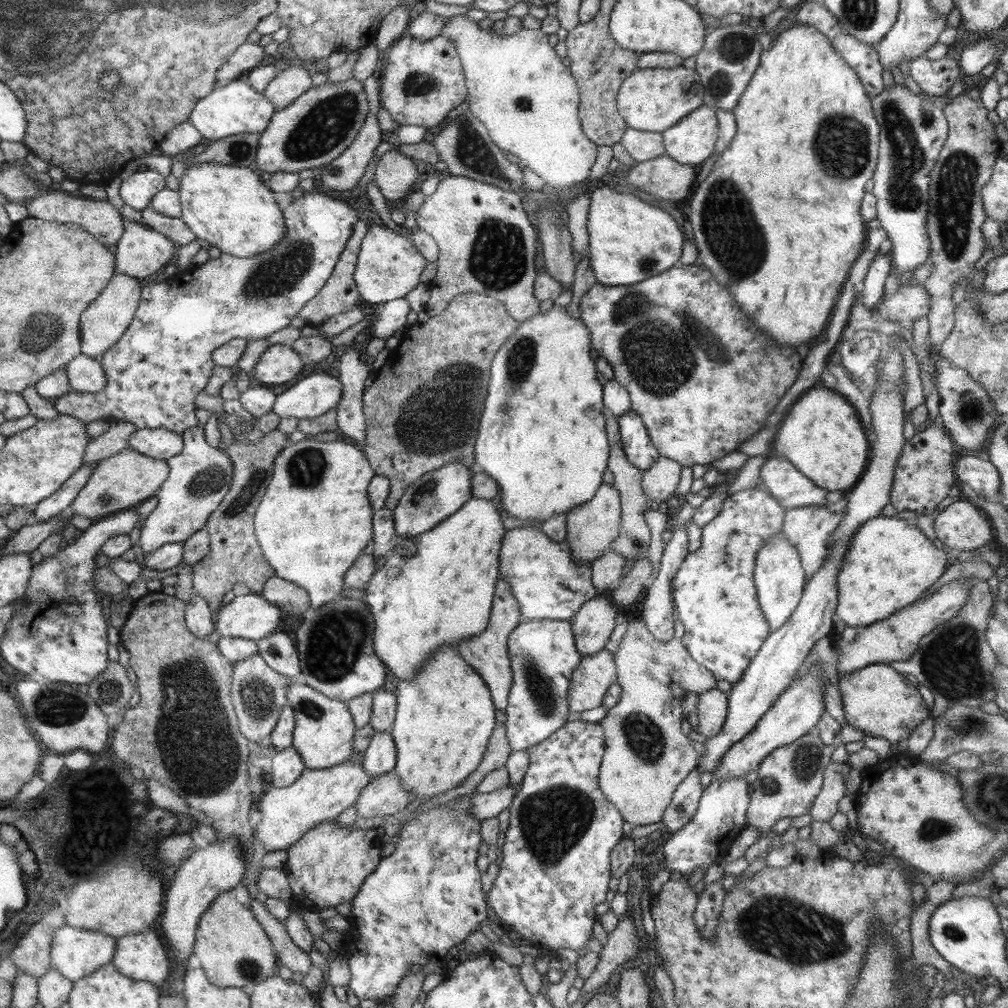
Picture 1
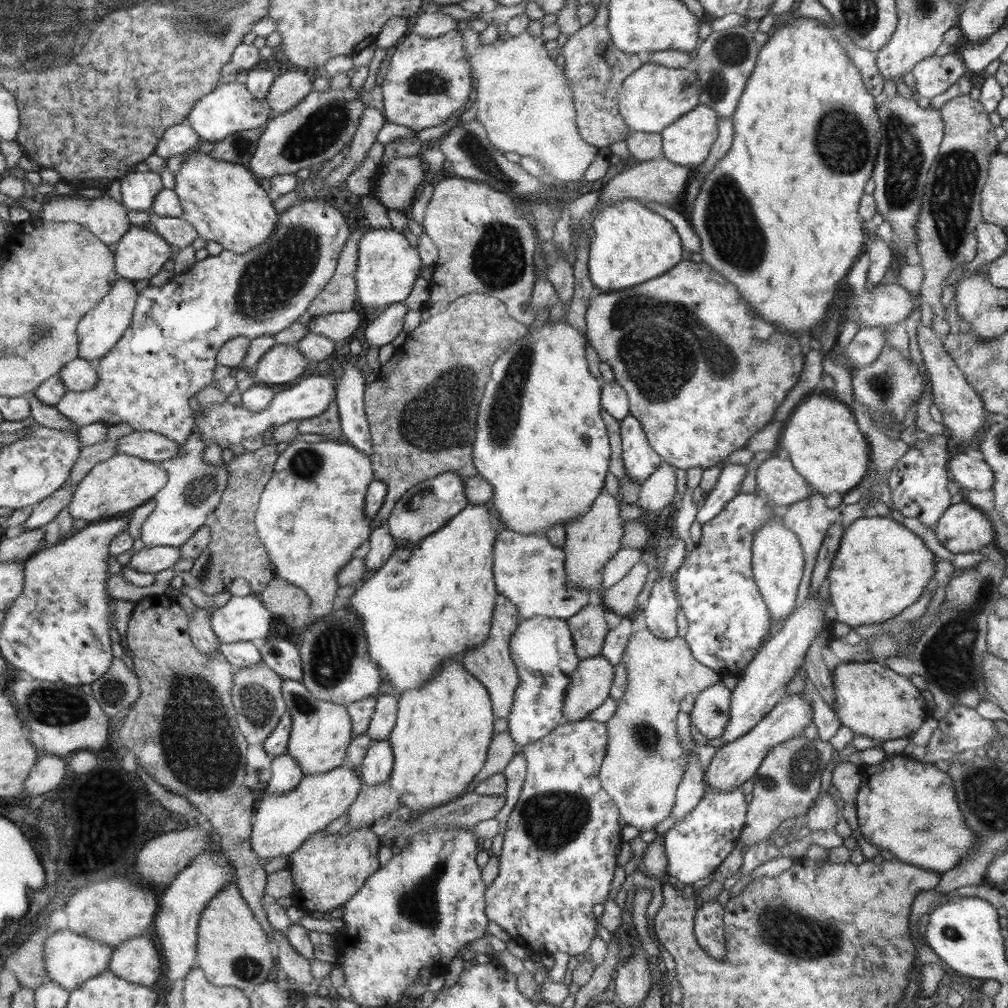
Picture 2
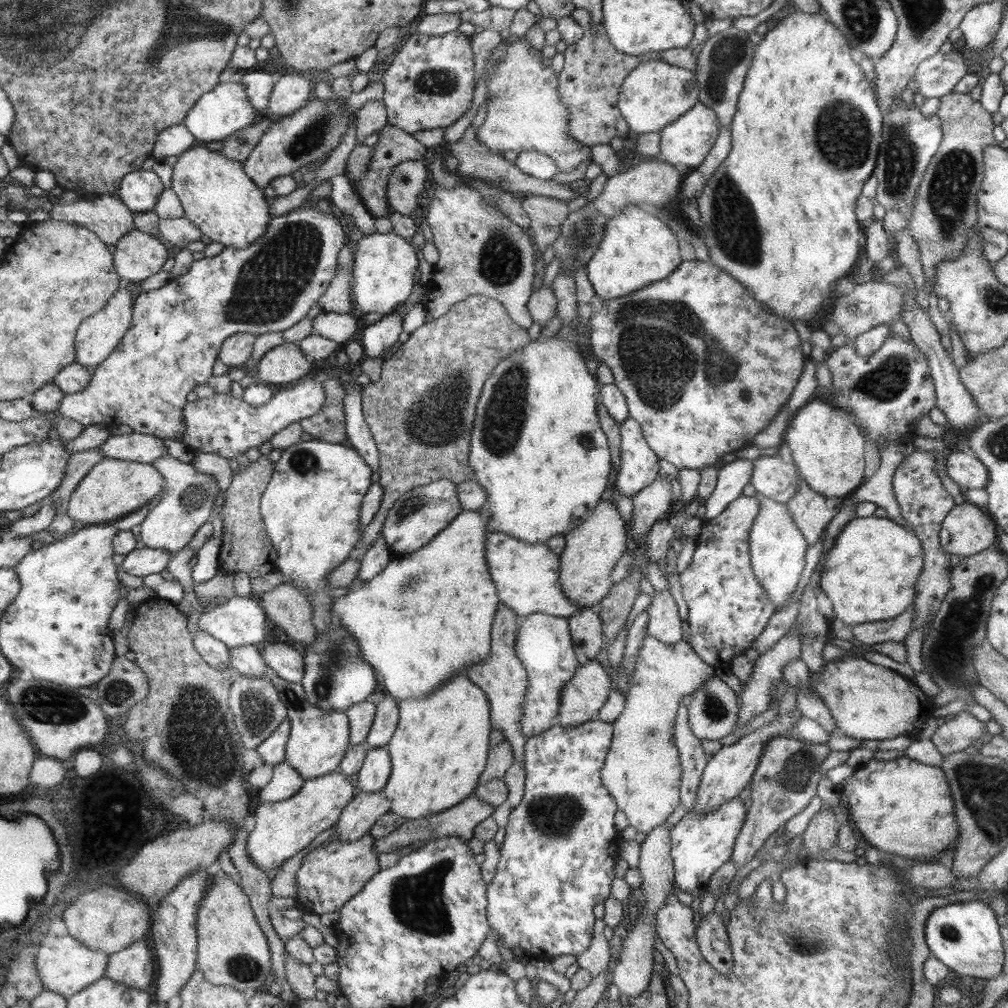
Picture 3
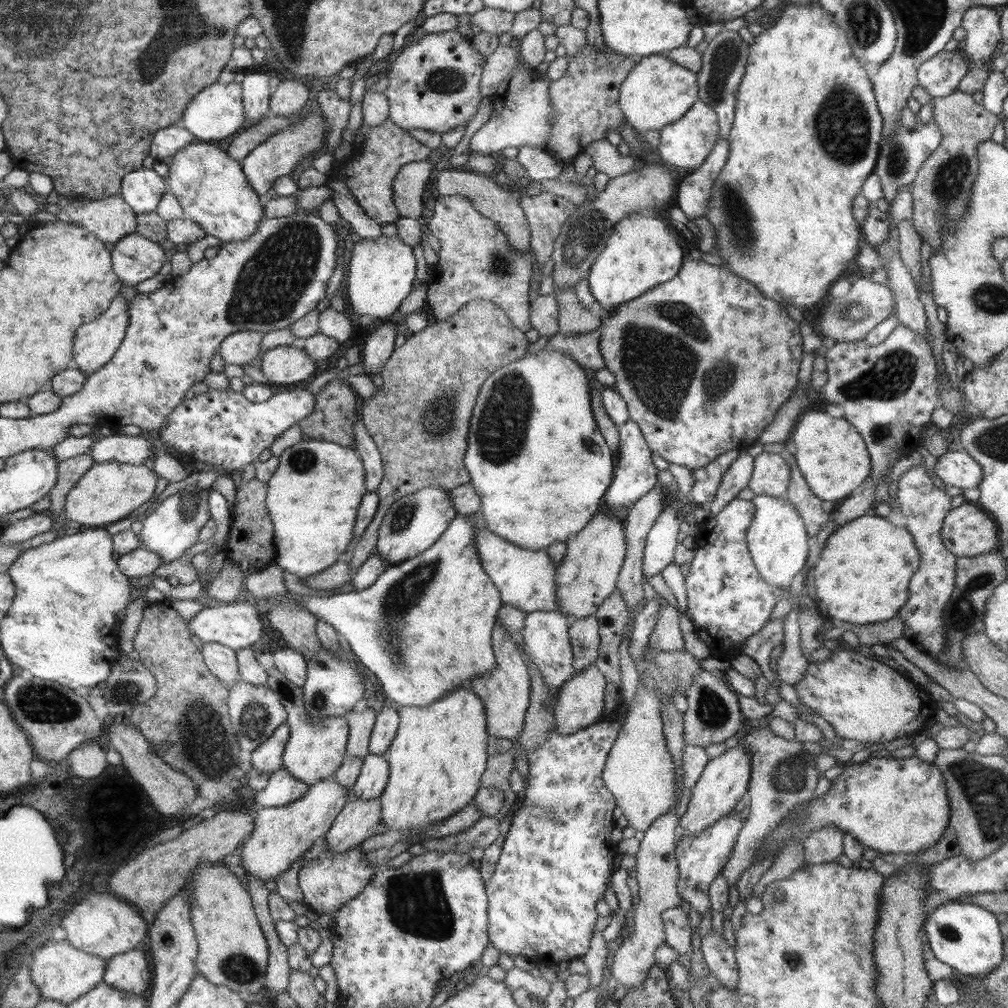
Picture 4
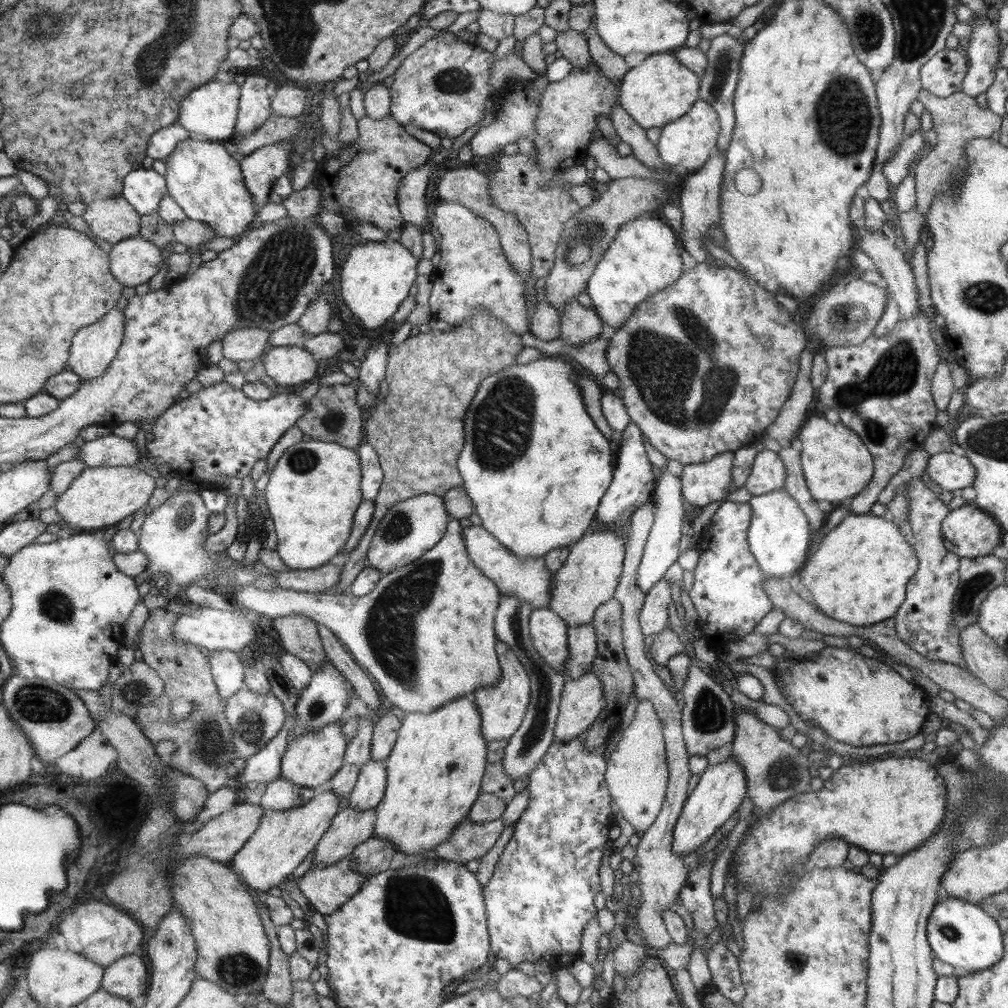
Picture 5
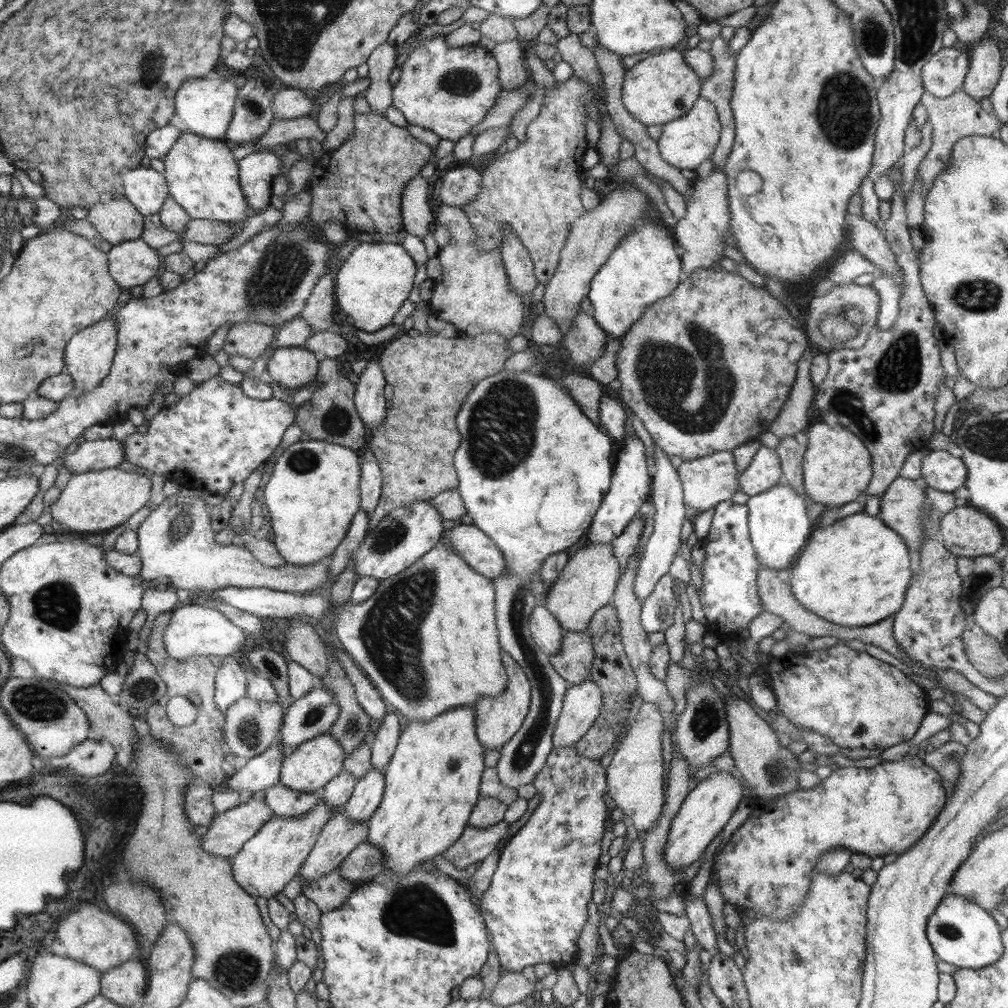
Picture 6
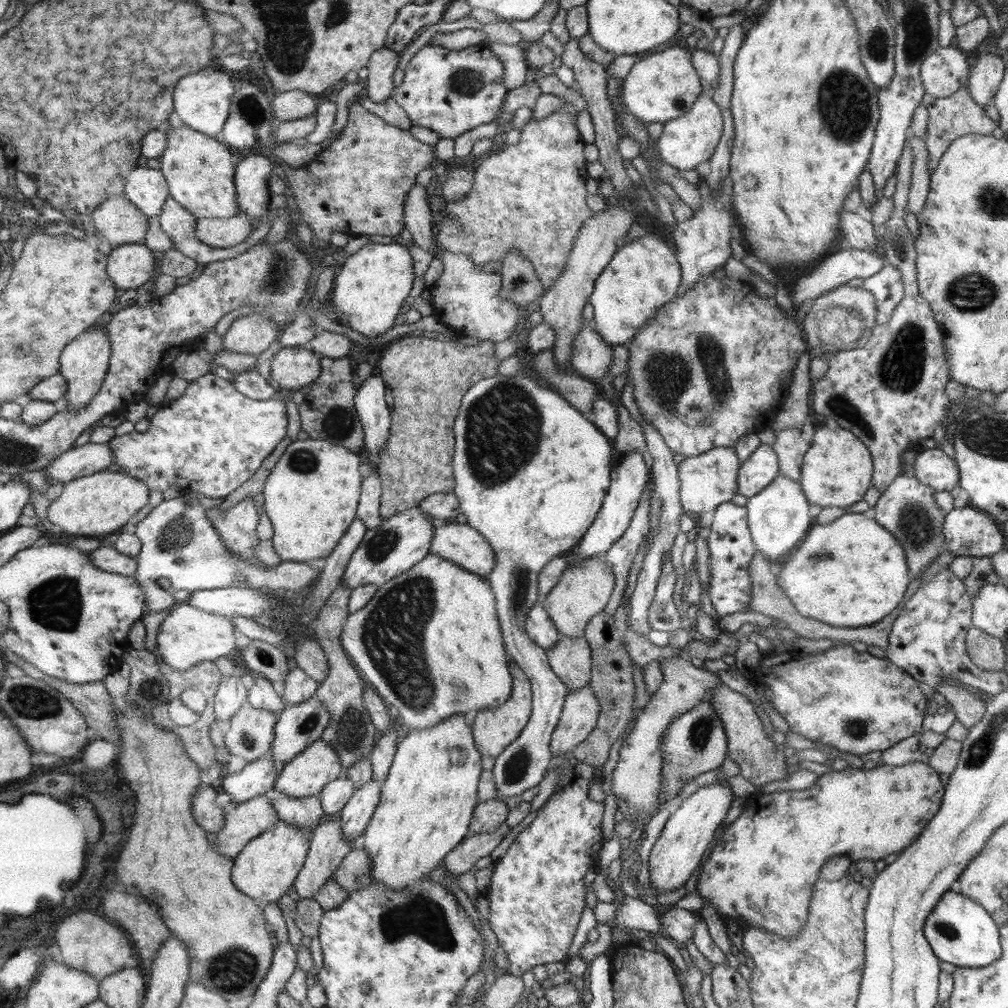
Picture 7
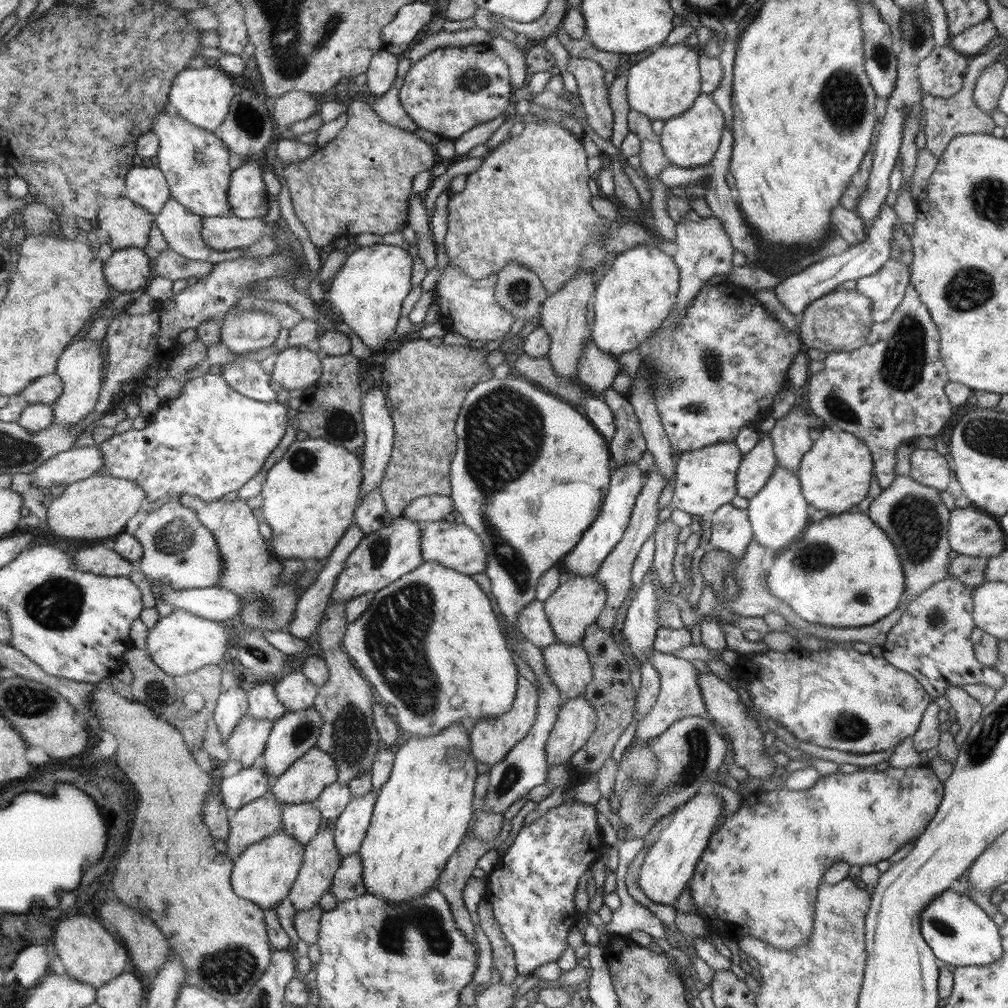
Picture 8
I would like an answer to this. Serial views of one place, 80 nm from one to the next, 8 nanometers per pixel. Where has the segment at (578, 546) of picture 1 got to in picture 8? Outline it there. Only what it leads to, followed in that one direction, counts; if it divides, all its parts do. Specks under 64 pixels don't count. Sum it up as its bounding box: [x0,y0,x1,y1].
[543,574,606,645]

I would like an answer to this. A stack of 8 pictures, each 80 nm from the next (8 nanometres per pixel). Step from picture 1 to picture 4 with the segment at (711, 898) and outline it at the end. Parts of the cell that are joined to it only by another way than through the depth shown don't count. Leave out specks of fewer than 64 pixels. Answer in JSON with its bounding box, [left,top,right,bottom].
[701,931,739,988]

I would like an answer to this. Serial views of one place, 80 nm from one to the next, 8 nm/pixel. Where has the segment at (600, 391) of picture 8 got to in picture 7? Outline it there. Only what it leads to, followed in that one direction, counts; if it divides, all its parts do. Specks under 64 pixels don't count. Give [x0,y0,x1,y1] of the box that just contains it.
[571,320,613,385]

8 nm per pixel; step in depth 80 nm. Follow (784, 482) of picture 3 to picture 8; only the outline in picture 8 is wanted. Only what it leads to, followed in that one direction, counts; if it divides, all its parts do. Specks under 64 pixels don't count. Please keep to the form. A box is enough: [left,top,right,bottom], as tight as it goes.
[735,433,778,499]

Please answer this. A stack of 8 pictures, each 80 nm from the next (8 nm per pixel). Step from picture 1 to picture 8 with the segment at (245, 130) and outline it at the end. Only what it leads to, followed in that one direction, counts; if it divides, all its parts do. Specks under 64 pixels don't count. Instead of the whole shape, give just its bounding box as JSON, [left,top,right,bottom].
[169,67,234,134]

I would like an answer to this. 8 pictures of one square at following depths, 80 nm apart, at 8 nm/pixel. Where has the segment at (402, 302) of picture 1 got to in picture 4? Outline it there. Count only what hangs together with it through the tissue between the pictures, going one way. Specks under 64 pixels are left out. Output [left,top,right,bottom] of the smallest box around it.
[361,318,399,379]

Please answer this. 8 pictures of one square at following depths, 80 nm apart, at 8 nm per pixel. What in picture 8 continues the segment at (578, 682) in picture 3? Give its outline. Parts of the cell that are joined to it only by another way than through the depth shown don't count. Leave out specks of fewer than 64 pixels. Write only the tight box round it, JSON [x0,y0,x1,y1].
[545,695,596,769]

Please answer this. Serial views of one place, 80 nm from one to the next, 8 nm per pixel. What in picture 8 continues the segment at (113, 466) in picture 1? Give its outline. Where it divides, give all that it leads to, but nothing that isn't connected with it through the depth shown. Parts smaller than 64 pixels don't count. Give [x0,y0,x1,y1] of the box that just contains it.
[47,474,146,540]

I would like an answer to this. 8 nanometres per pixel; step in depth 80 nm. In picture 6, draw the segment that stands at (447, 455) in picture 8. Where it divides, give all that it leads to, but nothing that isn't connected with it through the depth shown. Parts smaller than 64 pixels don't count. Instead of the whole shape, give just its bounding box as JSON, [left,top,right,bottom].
[366,332,514,531]

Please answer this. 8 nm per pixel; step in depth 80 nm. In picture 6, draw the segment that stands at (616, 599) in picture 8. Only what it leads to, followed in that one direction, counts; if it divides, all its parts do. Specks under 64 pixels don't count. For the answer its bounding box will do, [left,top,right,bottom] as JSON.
[612,509,643,575]

